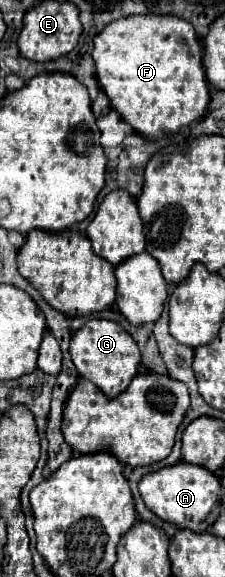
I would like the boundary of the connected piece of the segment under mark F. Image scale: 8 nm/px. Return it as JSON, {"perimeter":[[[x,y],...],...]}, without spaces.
{"perimeter":[[[127,16],[125,20],[113,20],[113,24],[107,24],[103,32],[97,34],[97,40],[93,40],[93,60],[99,86],[121,118],[131,124],[137,134],[149,140],[175,134],[207,114],[209,86],[201,58],[201,44],[193,26],[177,16]]]}

